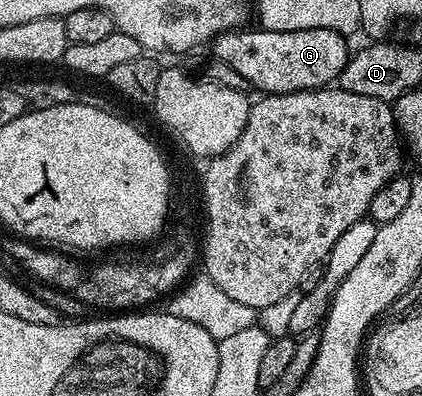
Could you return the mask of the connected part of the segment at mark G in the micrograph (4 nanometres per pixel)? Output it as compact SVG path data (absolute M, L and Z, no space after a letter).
M235 28L218 35L212 43L213 57L225 64L228 64L233 71L247 81L250 88L268 94L295 94L301 90L320 90L337 83L342 70L346 66L346 61L350 59L351 51L346 50L347 39L336 31L328 28L312 28L306 31L296 32L272 32L261 28L246 30L247 28Z

